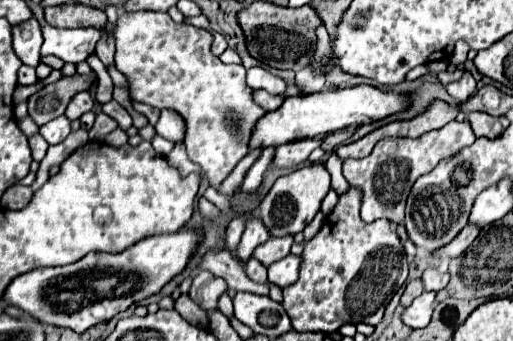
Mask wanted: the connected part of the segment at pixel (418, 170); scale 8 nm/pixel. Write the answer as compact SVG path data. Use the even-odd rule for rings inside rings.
M451 121L437 131L429 131L419 139L381 139L373 153L363 159L347 159L343 161L343 175L347 183L355 189L361 189L361 219L365 223L373 223L377 219L387 219L393 225L403 223L405 217L405 201L413 187L413 183L435 169L441 159L455 155L459 149L471 145L475 135L467 121Z

